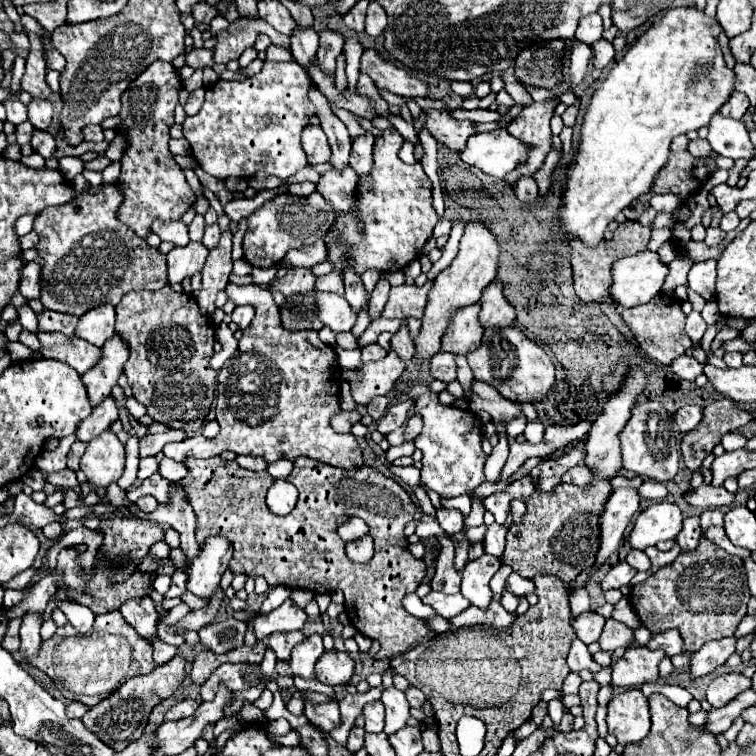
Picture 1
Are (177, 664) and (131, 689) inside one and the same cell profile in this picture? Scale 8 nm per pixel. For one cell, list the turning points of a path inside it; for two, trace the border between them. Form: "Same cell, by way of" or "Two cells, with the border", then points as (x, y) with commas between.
Same cell, by way of (138, 682), (131, 687)

